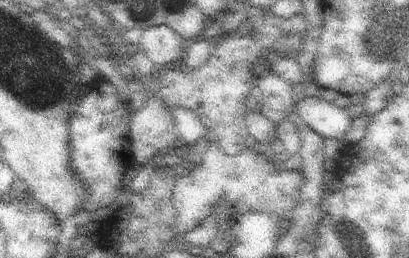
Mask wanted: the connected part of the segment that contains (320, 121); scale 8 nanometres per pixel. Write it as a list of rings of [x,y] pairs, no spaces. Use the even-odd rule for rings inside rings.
[[[304,97],[298,103],[298,117],[322,139],[344,141],[346,133],[352,129],[348,109],[336,107],[334,103],[318,97]]]

